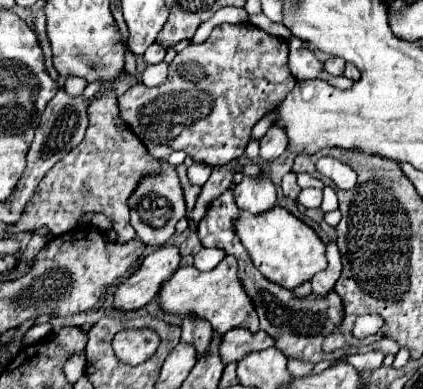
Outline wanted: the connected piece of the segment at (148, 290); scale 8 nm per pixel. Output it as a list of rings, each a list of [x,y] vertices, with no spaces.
[[[162,246],[148,254],[142,266],[114,292],[114,306],[122,310],[138,310],[146,306],[158,296],[162,284],[178,270],[180,258],[182,254],[178,246]]]

